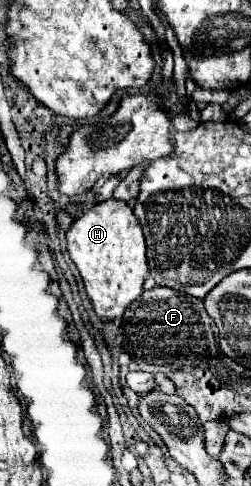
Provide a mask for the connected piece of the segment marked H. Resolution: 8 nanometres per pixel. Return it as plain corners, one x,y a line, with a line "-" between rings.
114,197
96,203
70,225
66,239
68,253
80,271
96,315
100,319
120,317
124,309
142,293
144,279
148,277
146,241
132,207

